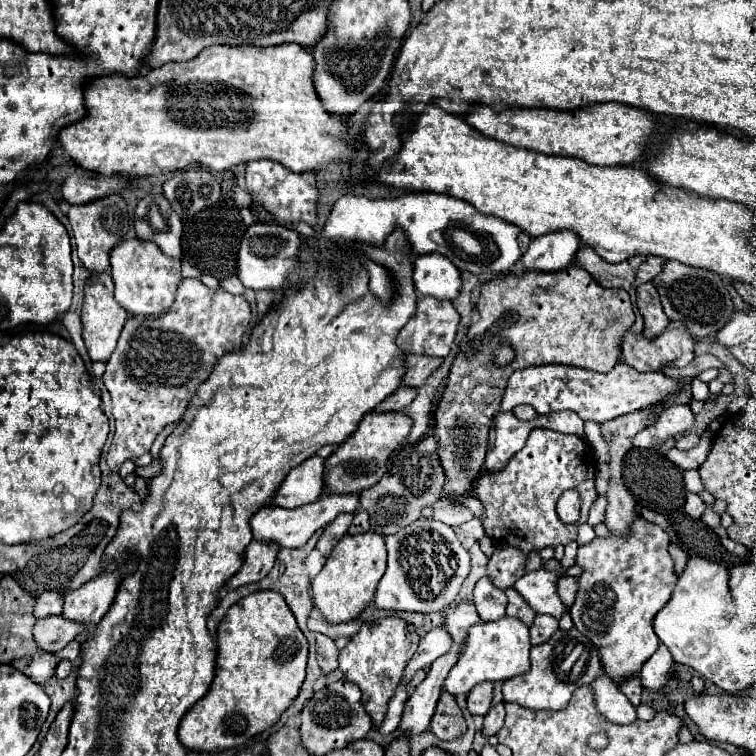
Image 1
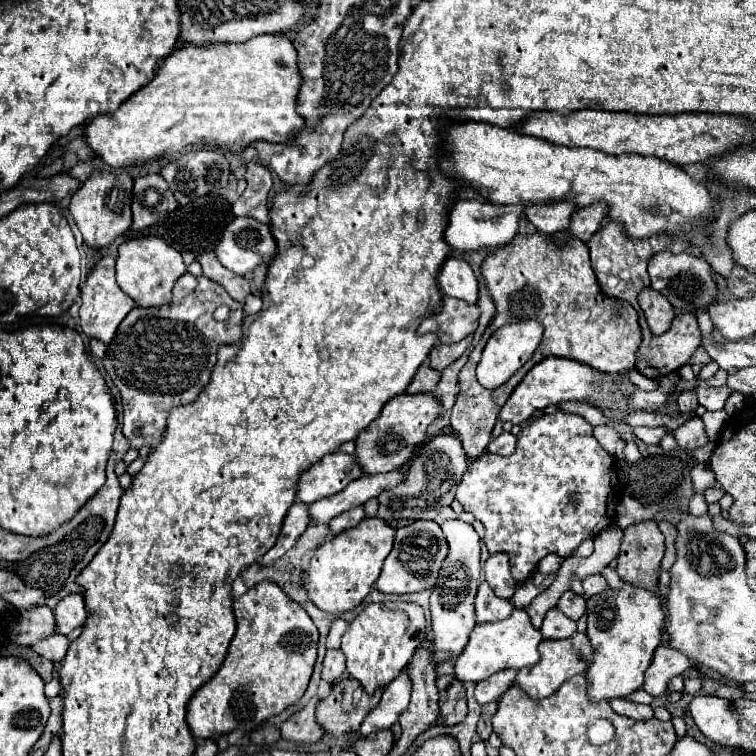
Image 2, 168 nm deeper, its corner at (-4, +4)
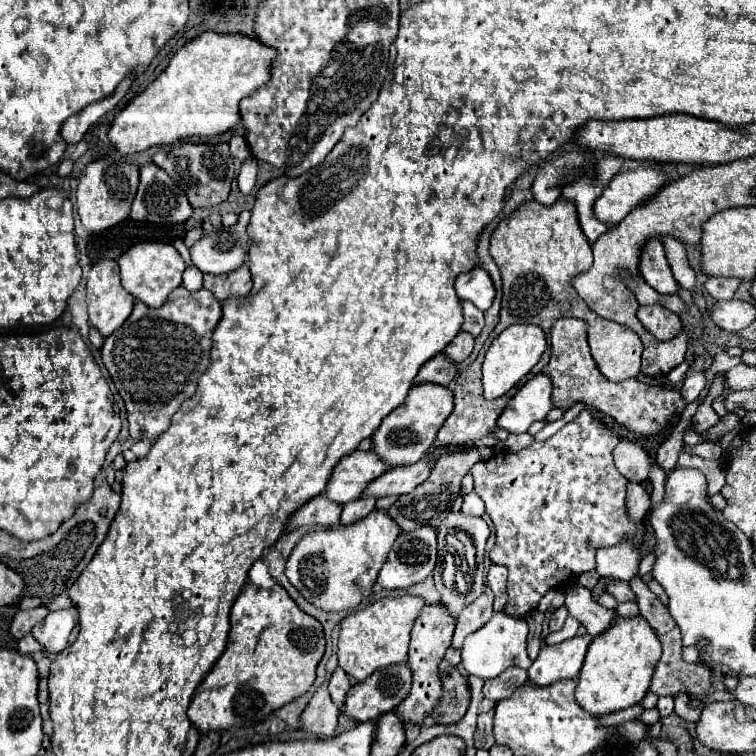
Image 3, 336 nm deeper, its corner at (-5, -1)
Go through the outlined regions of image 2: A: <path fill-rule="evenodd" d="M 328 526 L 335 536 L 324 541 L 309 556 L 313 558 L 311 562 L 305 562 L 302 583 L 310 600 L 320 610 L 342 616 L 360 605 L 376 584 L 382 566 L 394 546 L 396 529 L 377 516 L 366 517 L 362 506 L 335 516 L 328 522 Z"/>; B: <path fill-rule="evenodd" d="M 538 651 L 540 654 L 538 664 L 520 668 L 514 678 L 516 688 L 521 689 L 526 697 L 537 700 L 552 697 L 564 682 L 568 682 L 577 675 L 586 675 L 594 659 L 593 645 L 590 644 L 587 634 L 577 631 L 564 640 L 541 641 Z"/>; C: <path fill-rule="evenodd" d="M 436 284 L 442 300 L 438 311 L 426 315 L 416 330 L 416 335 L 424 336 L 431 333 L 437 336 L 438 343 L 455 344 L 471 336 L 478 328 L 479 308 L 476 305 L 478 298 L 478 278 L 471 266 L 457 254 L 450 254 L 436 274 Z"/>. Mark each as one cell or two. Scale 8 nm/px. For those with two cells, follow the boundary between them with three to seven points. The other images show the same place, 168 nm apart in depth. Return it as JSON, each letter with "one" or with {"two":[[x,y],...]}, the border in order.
{"A":{"two":[[365,517],[352,527],[348,527],[335,534]]},"B":"one","C":{"two":[[442,295],[449,295],[475,304]]}}

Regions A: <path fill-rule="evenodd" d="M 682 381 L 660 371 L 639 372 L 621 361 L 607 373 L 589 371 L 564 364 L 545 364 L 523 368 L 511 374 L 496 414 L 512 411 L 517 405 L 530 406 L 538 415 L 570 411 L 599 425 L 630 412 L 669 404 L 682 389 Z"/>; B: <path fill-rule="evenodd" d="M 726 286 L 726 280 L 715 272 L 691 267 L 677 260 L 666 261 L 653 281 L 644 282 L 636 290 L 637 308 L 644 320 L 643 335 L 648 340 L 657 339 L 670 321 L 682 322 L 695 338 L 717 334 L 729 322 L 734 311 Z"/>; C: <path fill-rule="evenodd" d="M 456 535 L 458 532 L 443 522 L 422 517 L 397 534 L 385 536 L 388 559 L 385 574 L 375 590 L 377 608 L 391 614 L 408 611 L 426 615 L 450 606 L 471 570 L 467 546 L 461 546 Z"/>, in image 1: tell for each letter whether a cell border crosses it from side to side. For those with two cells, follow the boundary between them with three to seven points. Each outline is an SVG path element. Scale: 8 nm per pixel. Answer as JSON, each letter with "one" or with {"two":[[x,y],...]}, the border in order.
{"A":"one","B":{"two":[[652,281],[658,293],[662,310],[670,320]]},"C":"one"}

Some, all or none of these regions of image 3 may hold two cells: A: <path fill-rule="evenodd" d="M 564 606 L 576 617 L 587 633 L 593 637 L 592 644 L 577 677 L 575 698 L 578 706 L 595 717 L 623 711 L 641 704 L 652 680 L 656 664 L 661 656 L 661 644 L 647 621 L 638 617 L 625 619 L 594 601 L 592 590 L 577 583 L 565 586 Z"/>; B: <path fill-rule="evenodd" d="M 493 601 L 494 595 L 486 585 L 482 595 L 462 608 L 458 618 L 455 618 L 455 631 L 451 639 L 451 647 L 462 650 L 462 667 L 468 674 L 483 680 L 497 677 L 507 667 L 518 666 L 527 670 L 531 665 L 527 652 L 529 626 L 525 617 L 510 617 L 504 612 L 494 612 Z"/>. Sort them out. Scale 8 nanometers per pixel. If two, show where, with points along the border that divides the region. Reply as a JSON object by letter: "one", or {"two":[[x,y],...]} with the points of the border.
{"A":{"two":[[617,615],[611,625],[593,638]]},"B":{"two":[[494,612],[484,624],[465,638],[461,649]]}}

